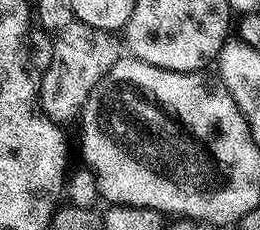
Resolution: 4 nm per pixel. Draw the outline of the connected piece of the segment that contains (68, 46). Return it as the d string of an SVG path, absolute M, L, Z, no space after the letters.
M78 20L54 35L55 43L51 46L51 59L47 62L47 71L44 72L43 78L41 74L37 82L38 109L42 110L51 121L60 124L68 124L67 122L71 121L74 123L82 115L83 105L89 100L93 88L97 88L97 84L107 75L109 68L113 68L113 64L121 57L121 42L115 38L118 37L112 31L93 28Z

